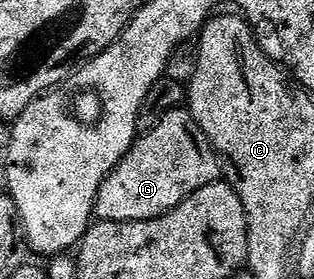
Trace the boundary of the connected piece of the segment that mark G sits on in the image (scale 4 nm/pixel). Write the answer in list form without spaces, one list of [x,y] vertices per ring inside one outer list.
[[[189,110],[170,111],[106,176],[94,201],[94,215],[107,223],[135,223],[164,215],[192,191],[213,183],[220,175],[220,159]]]

